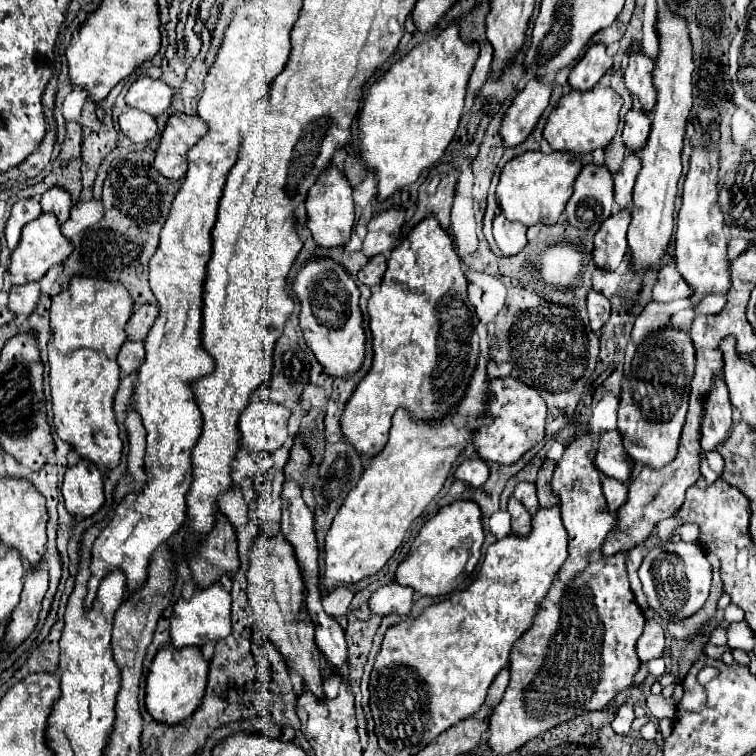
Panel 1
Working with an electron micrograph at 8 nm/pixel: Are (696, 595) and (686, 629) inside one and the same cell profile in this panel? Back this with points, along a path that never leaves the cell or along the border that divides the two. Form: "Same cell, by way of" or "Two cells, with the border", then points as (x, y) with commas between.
Two cells, with the border (666, 623), (682, 621), (682, 619), (692, 617), (692, 615), (700, 611), (710, 596), (712, 581)

